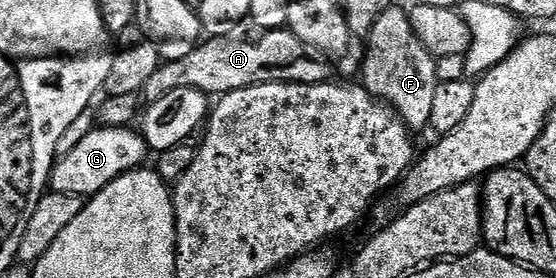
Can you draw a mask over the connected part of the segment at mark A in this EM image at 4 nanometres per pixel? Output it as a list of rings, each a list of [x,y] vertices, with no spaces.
[[[239,27],[229,34],[204,38],[185,57],[160,62],[157,73],[143,87],[142,98],[154,101],[173,93],[173,89],[197,89],[208,97],[222,97],[237,89],[275,83],[275,75],[281,73],[281,68],[304,58],[304,45],[289,30],[255,29],[253,33],[243,30]]]

